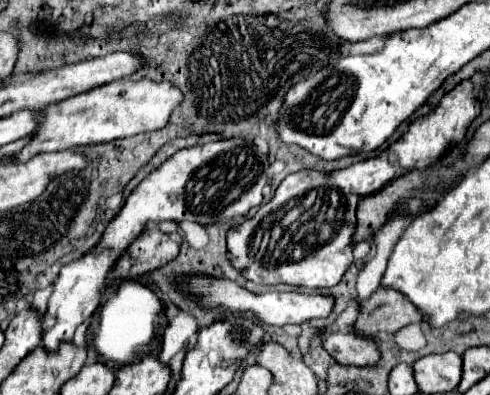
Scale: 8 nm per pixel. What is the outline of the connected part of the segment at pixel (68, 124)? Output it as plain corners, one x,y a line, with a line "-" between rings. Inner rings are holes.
122,78
108,86
92,88
90,92
68,98
66,102
58,102
46,108
46,116
34,132
30,144
18,154
18,162
26,162
34,154
40,152
60,152
72,146
84,144
100,144
110,142
122,136
134,136
142,132
150,132
156,128
164,128
174,108
180,106
184,96
180,88
172,82
154,82
150,78

